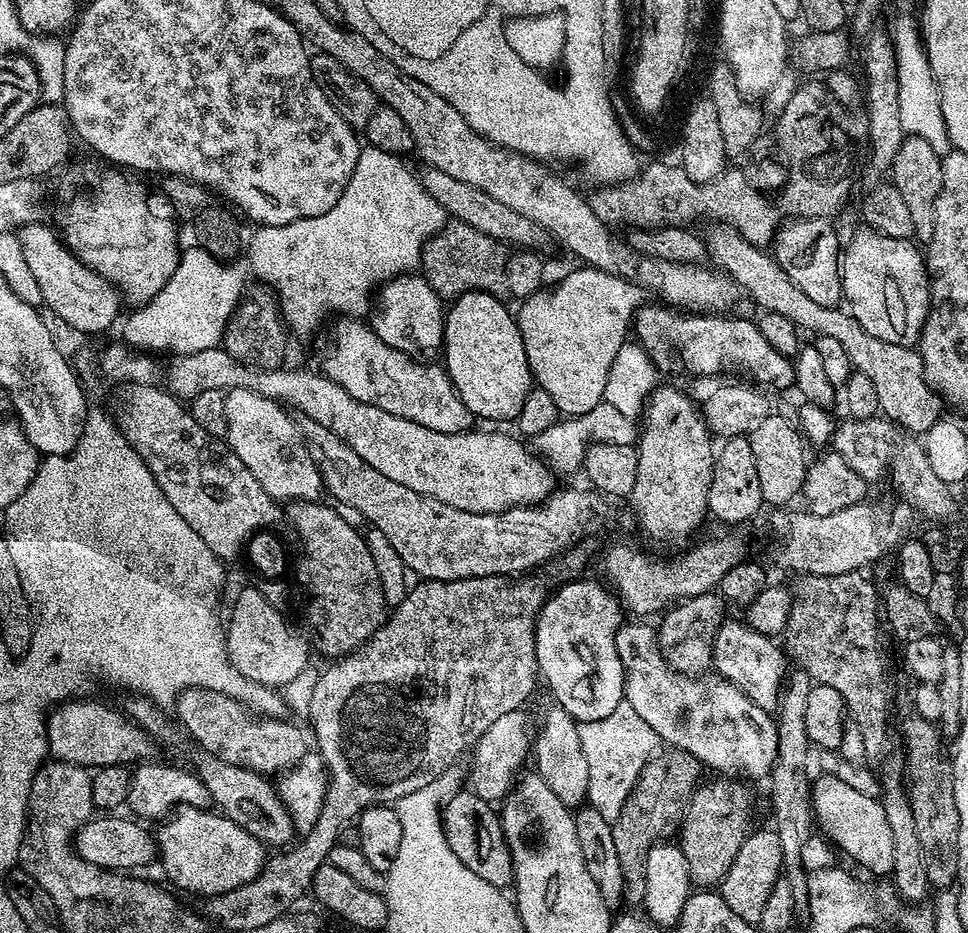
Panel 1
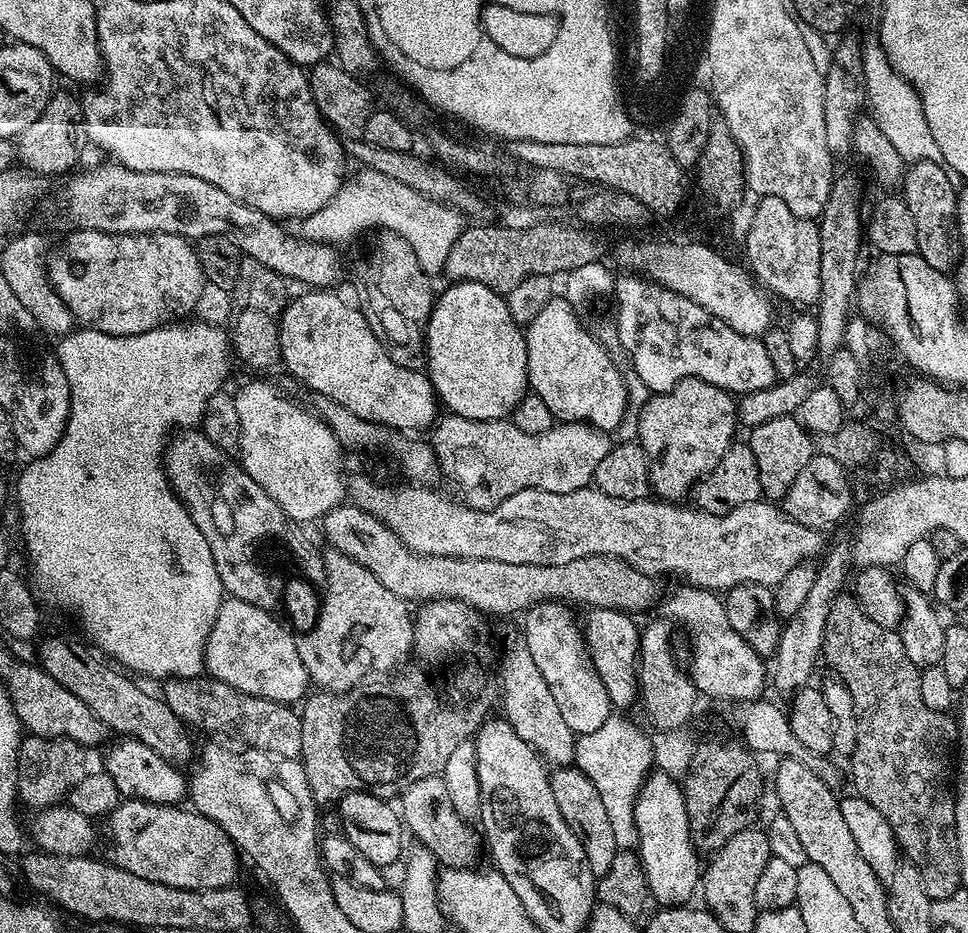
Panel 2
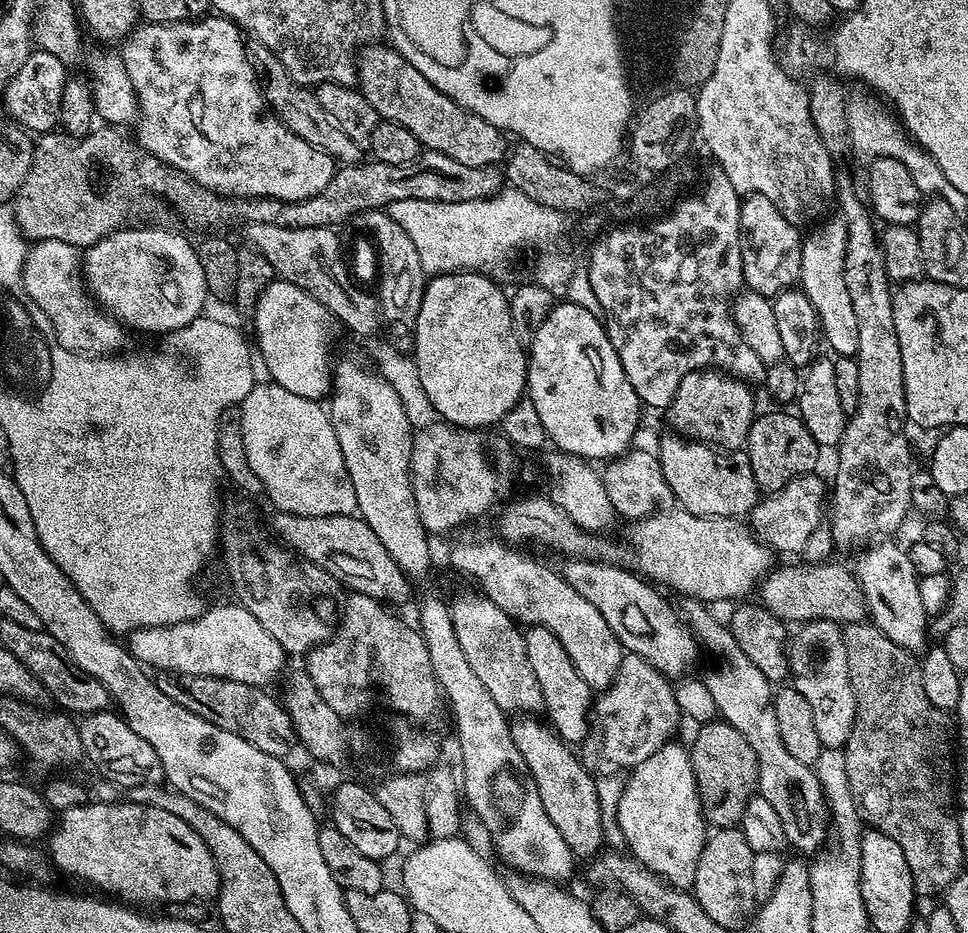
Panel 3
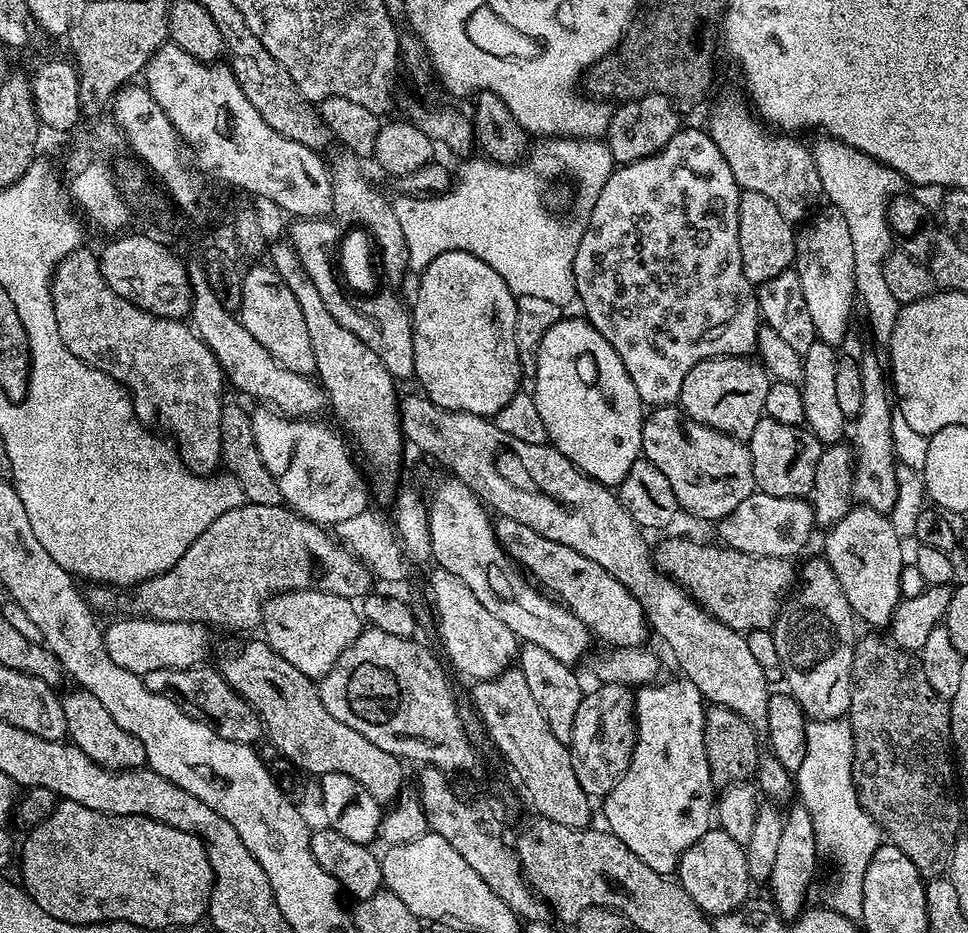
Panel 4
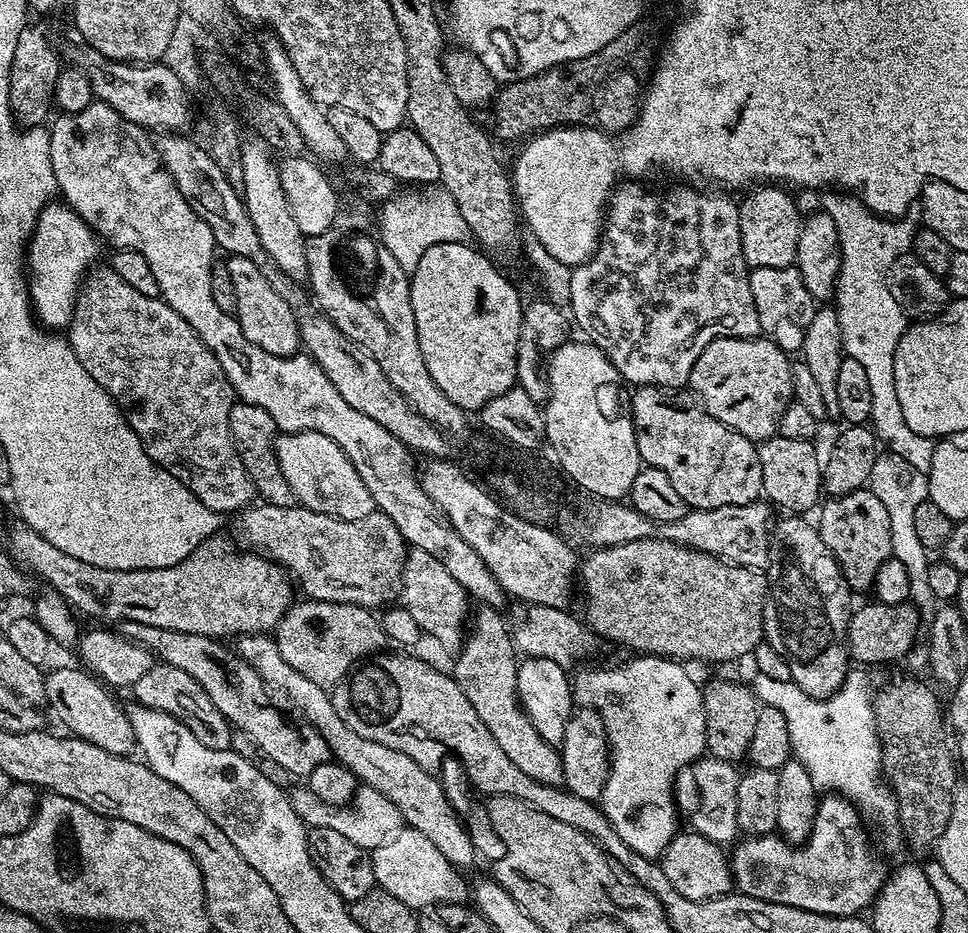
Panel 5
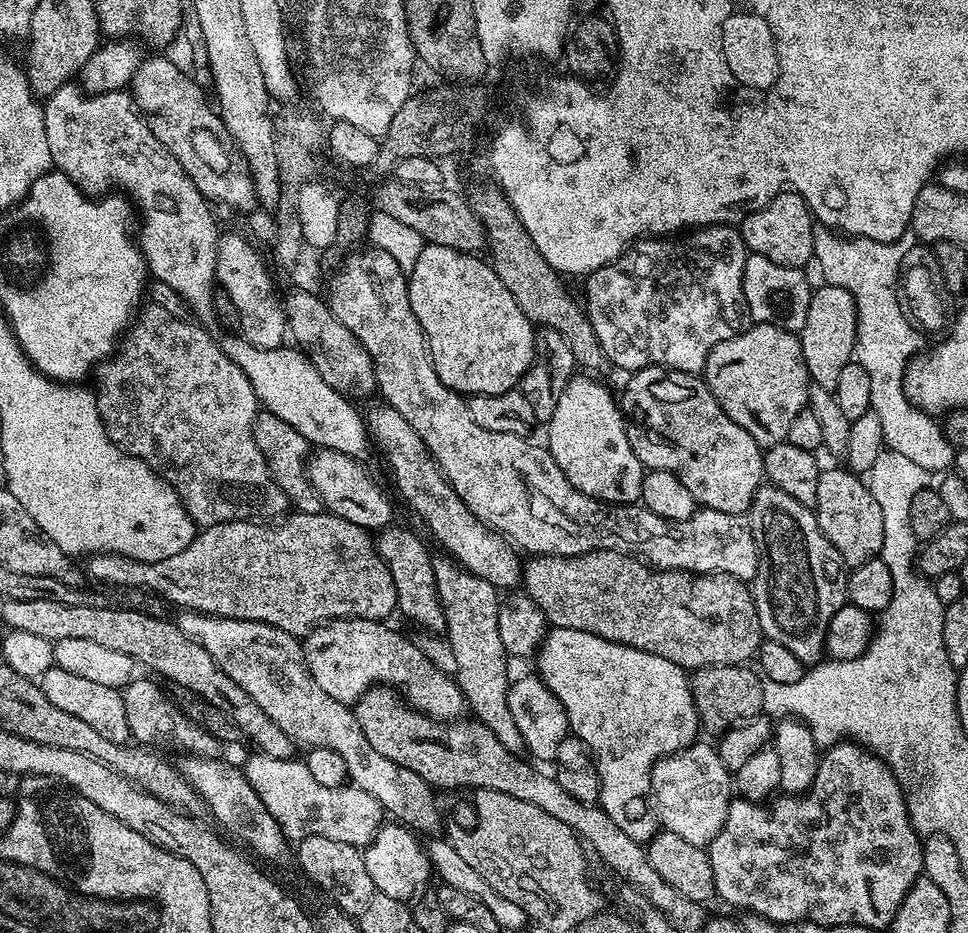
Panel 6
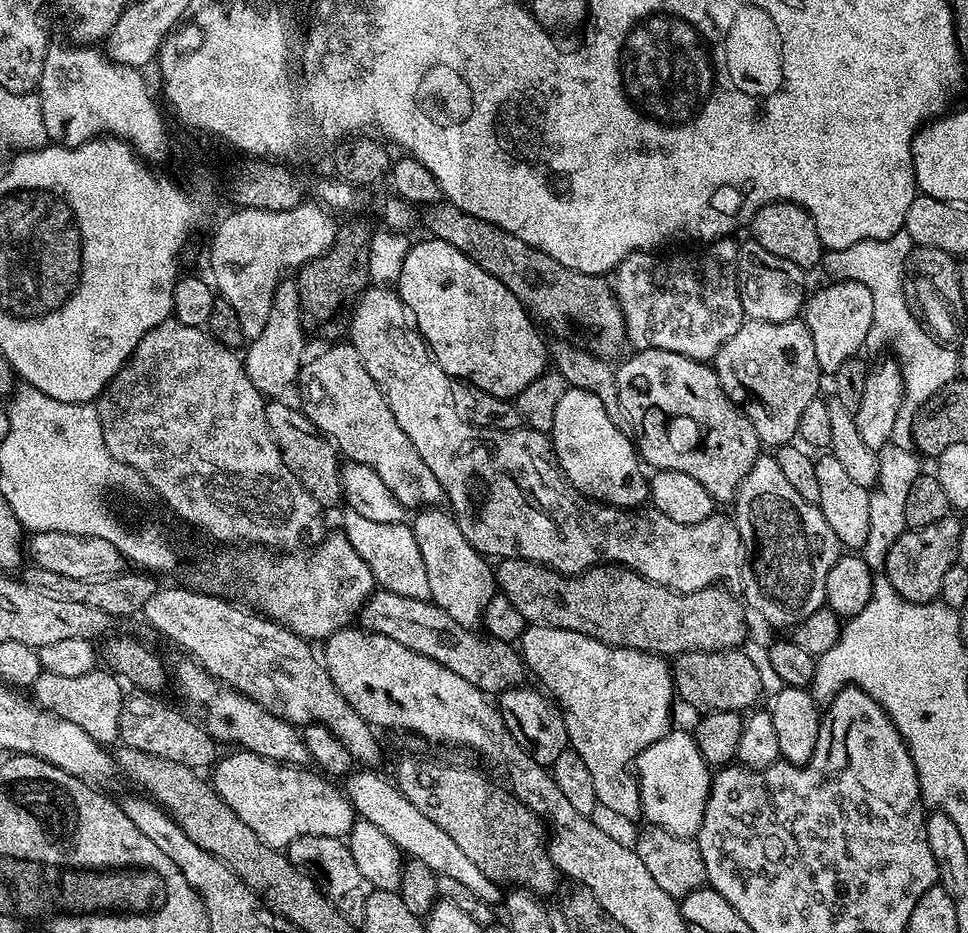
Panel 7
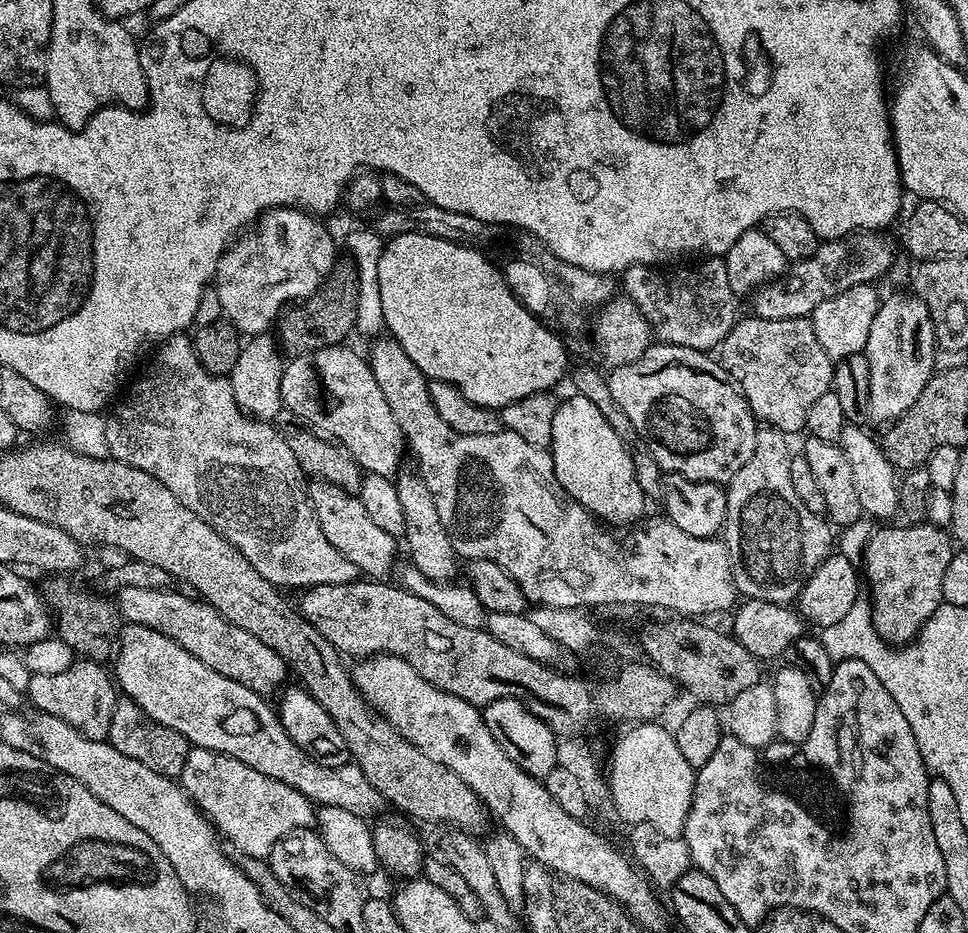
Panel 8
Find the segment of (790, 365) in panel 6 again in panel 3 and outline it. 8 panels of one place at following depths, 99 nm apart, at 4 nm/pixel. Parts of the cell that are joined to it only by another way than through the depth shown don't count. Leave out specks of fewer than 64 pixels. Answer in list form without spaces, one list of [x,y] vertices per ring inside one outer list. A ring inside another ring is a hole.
[[[697,370],[688,372],[678,382],[678,390],[668,403],[666,415],[672,423],[671,431],[690,440],[699,440],[701,444],[710,444],[721,450],[740,450],[748,443],[750,426],[758,415],[756,400],[752,397],[753,389],[745,381],[719,370]]]

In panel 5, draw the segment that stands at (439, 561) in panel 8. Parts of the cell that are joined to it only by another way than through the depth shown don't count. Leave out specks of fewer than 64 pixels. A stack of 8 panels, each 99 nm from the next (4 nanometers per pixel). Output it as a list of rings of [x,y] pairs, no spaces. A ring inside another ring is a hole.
[[[480,604],[475,609],[467,629],[464,644],[460,647],[456,660],[456,672],[454,679],[470,698],[470,706],[474,706],[474,714],[482,718],[486,730],[494,734],[494,742],[498,747],[522,770],[522,774],[530,774],[543,784],[563,785],[562,762],[557,745],[546,742],[538,730],[534,730],[534,722],[524,713],[524,707],[520,705],[518,698],[518,674],[516,665],[518,653],[515,644],[512,643],[512,633],[509,625],[500,615],[501,609],[492,608],[488,604]]]

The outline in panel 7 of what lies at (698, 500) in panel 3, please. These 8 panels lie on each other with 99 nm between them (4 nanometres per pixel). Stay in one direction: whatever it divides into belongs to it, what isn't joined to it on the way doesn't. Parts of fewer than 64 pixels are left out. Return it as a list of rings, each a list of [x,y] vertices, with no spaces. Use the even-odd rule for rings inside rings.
[[[651,348],[636,350],[631,354],[632,357],[629,355],[619,365],[621,368],[615,369],[616,385],[622,410],[626,410],[626,418],[630,418],[632,423],[634,447],[641,461],[652,470],[665,468],[690,474],[690,478],[695,478],[702,482],[702,486],[706,486],[713,501],[735,501],[740,484],[762,454],[762,445],[744,409],[733,402],[726,390],[722,390],[722,382],[718,382],[715,367],[711,363],[691,360],[670,350]]]

